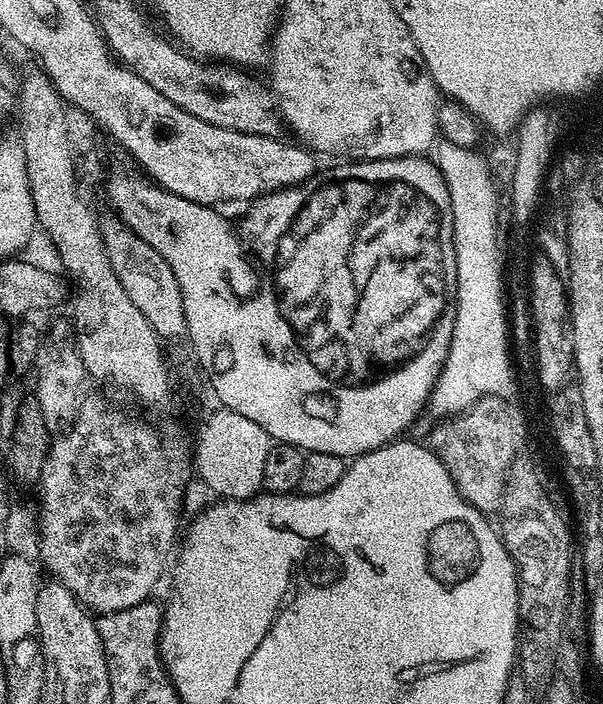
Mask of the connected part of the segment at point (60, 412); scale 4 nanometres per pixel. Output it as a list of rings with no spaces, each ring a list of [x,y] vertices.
[[[64,320],[56,321],[41,335],[40,346],[37,352],[34,367],[38,374],[36,393],[34,398],[38,402],[41,412],[49,429],[62,430],[69,427],[80,413],[81,406],[85,402],[84,392],[88,375],[85,364],[81,360],[80,351],[73,340],[71,325]]]

